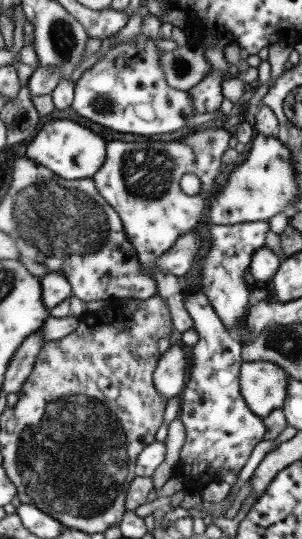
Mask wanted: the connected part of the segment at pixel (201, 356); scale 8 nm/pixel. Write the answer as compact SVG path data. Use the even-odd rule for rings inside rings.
M194 284L183 295L183 302L198 341L187 351L188 373L178 395L178 416L185 438L179 451L178 465L173 467L171 476L184 481L182 489L185 493L201 493L206 482L220 479L222 470L238 473L242 469L254 445L263 440L264 426L261 417L254 415L242 401L238 388L238 367L243 362L240 358L242 346L228 335L200 285Z

